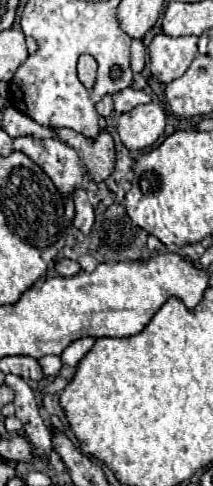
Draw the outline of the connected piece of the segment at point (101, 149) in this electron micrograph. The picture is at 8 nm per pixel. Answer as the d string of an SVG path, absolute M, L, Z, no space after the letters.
M61 128L61 130L57 130L57 136L59 136L59 140L73 146L81 154L85 170L89 172L89 176L95 182L105 180L113 172L115 146L113 146L113 138L107 130L101 131L97 138L85 138L83 134L79 134L75 130Z

